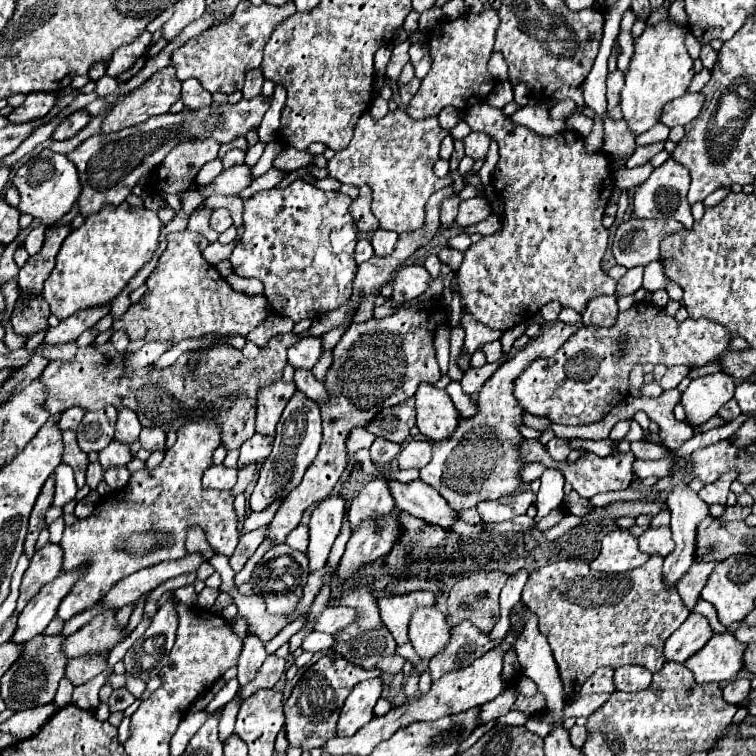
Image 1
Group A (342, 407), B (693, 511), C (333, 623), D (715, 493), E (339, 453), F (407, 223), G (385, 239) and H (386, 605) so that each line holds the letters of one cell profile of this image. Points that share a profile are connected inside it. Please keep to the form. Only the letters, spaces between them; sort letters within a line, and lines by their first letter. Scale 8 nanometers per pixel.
A E
B
C
D
F
G
H

